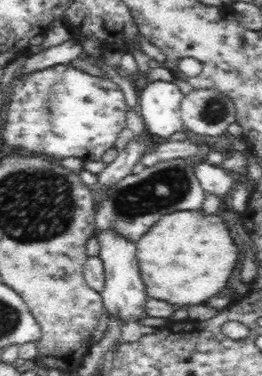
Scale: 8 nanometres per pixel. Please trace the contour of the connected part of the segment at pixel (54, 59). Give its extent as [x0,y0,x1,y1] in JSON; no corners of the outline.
[18,39,82,76]

